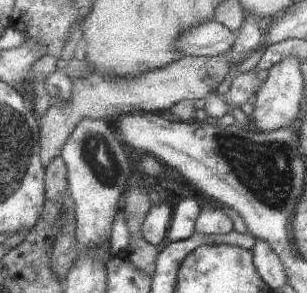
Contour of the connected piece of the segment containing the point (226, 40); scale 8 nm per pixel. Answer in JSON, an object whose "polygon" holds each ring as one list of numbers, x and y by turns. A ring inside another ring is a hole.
{"polygon":[[212,19,184,31,178,39,178,48,186,57,223,57,233,50,237,35]]}

